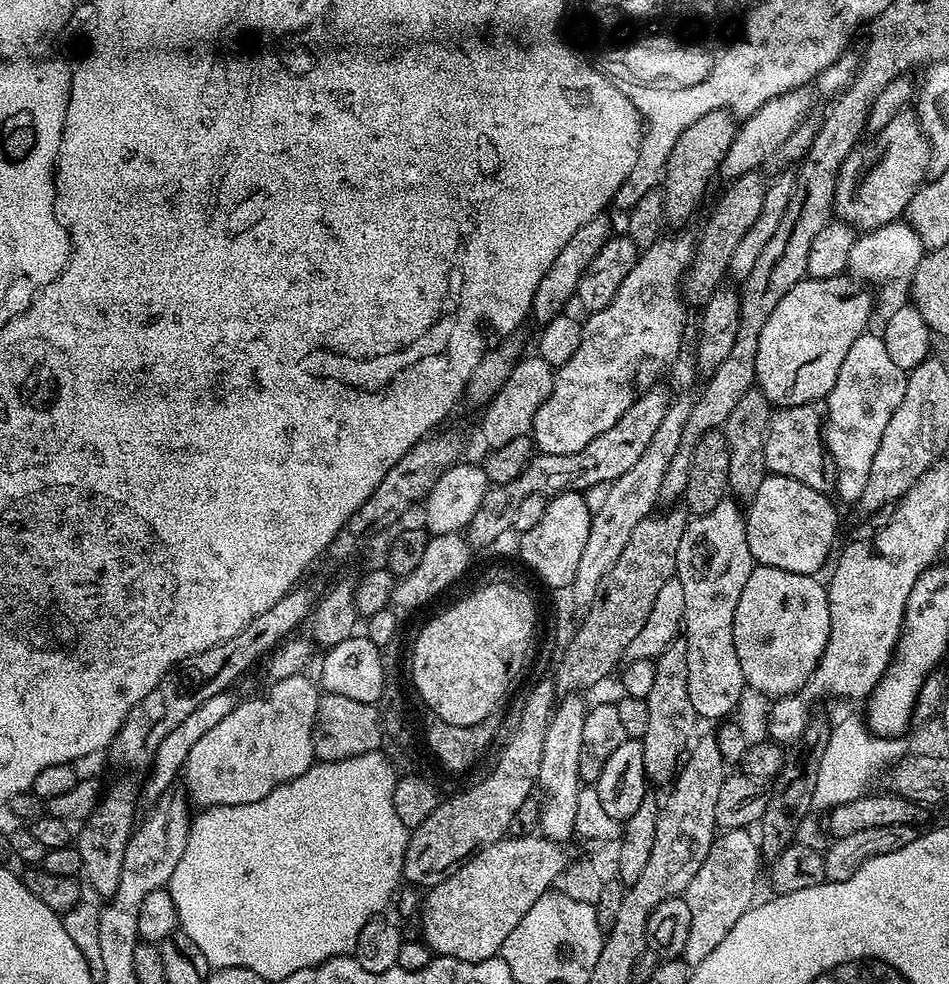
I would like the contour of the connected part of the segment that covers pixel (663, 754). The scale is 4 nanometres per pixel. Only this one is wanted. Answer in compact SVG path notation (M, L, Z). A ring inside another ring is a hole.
M683 639L677 640L661 656L655 657L654 686L648 695L650 722L642 737L644 746L644 774L649 785L671 785L682 768L682 757L689 751L692 731L698 717L690 702L690 682L686 670L688 645ZM681 755L681 756L680 756Z

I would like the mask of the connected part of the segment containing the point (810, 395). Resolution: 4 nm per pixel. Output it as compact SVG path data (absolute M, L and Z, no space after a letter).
M848 274L817 280L805 278L788 291L778 306L774 306L774 314L770 314L759 339L756 363L756 384L773 406L815 405L816 400L828 397L842 370L842 362L846 362L846 354L850 354L850 346L854 346L859 336L865 335L867 328L864 327L872 316L872 296L867 290Z

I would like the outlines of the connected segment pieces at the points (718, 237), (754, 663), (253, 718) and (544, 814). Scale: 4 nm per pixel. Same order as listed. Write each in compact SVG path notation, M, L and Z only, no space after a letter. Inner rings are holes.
M753 170L742 176L735 177L732 184L724 192L724 197L716 206L704 234L694 248L692 263L688 265L688 271L684 274L682 281L682 295L689 305L702 306L710 302L710 298L716 293L716 289L725 283L728 276L730 258L742 242L750 226L754 226L758 216L762 214L764 206L764 194L766 191L766 180L760 176L760 172Z
M753 567L746 586L742 586L742 598L738 598L738 610L734 610L734 650L738 650L738 662L742 666L745 685L764 696L779 698L799 692L800 687L814 674L820 665L826 642L830 638L830 602L828 589L807 572L791 572L782 568Z
M301 674L269 683L265 696L241 699L210 734L198 738L182 769L183 787L197 809L258 802L270 790L306 774L316 760L312 735L322 695L312 680Z
M577 693L563 695L548 722L547 732L543 740L542 763L539 767L537 780L538 794L538 823L539 833L545 839L556 843L565 843L564 840L575 835L576 808L582 789L580 778L580 760L582 748L582 731L585 726L587 703Z

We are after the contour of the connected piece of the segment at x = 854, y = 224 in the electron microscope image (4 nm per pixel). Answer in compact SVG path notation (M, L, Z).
M915 115L895 116L884 127L882 139L884 139L884 149L881 150L876 165L869 172L864 172L864 160L860 154L853 154L844 159L844 165L840 167L836 177L835 215L849 228L857 229L861 233L897 223L907 213L908 203L929 175L928 140Z

